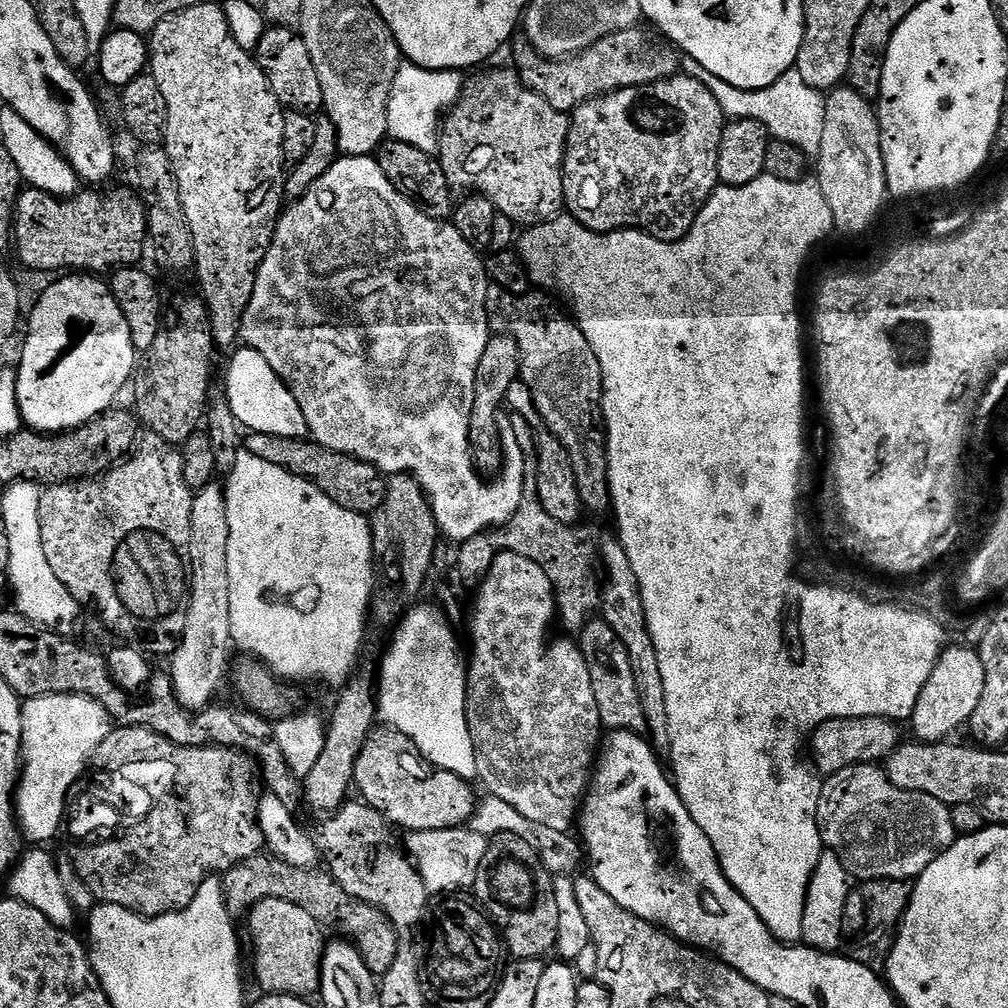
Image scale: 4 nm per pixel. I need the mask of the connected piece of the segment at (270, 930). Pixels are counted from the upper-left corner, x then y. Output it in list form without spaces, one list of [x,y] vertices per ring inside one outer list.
[[[266,898],[249,910],[246,923],[259,991],[274,996],[315,997],[320,990],[320,963],[326,947],[321,921],[282,898]]]

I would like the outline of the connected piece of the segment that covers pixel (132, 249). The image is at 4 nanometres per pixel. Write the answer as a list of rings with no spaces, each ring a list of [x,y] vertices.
[[[25,187],[20,193],[20,197],[16,199],[16,219],[14,221],[14,245],[16,244],[16,252],[20,255],[20,260],[29,268],[32,272],[56,272],[52,274],[60,274],[65,270],[71,270],[76,274],[105,274],[111,273],[113,270],[122,268],[125,266],[132,266],[137,263],[136,260],[140,256],[140,251],[145,251],[146,237],[148,234],[148,216],[144,212],[144,203],[139,198],[139,195],[135,191],[120,188],[117,192],[112,192],[109,196],[103,196],[103,191],[100,190],[80,190],[76,195],[69,196],[67,198],[61,198],[59,196],[51,196],[46,194],[42,190],[37,188]]]

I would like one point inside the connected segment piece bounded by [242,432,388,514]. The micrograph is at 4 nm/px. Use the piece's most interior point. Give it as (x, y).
(352, 483)

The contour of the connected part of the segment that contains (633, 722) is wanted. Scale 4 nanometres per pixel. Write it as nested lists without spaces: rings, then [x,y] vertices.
[[[592,618],[580,630],[578,643],[586,658],[586,666],[590,670],[590,686],[594,686],[594,702],[598,702],[601,725],[614,732],[643,733],[648,723],[642,714],[642,702],[638,698],[638,690],[634,682],[634,666],[630,666],[630,654],[626,654],[626,646],[622,646],[622,638],[618,638],[618,634],[610,630],[610,626],[603,618]]]

